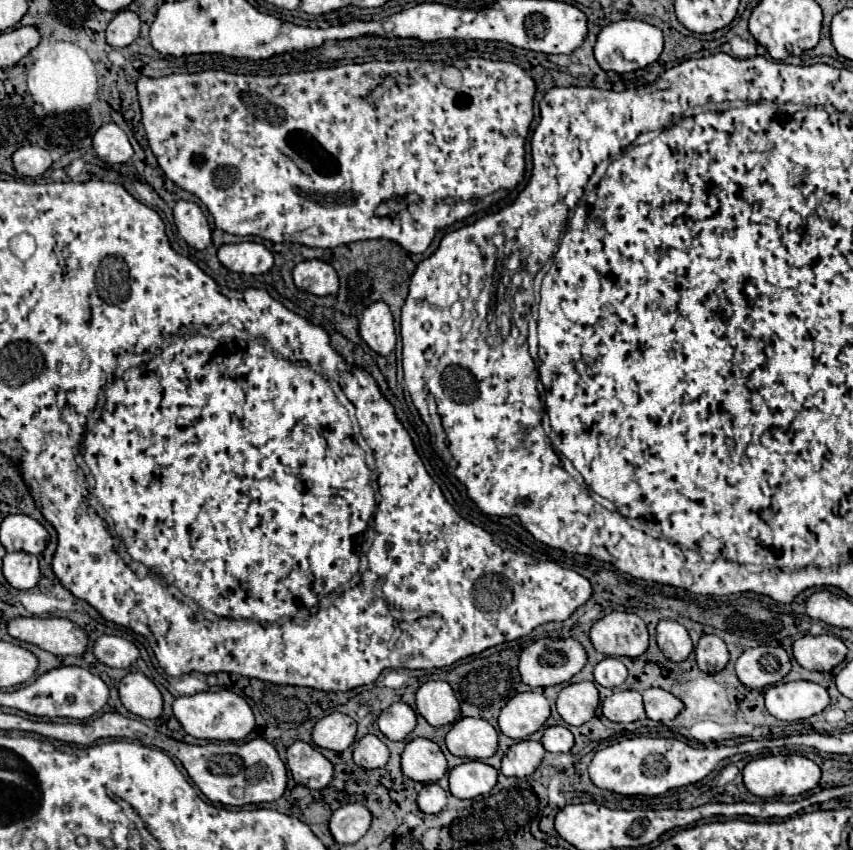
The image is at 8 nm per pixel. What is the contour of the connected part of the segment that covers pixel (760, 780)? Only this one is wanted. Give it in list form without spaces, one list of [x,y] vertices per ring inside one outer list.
[[[765,756],[751,760],[743,768],[743,782],[747,790],[759,798],[775,796],[799,796],[813,790],[821,780],[821,768],[805,756]]]

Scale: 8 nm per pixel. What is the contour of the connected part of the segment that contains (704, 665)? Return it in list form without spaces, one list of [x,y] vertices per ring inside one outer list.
[[[713,634],[701,636],[701,640],[695,648],[695,656],[697,656],[697,666],[707,674],[721,672],[725,668],[725,664],[729,662],[729,652],[727,652],[725,642]]]

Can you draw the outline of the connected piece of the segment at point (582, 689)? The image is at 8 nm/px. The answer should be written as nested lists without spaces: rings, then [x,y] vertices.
[[[577,682],[565,686],[557,696],[557,712],[571,726],[581,726],[595,716],[599,694],[593,682]]]

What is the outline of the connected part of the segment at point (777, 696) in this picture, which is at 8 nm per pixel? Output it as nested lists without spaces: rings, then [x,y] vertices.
[[[797,680],[769,686],[765,690],[765,706],[779,720],[801,720],[819,714],[829,704],[827,690],[821,684]]]

